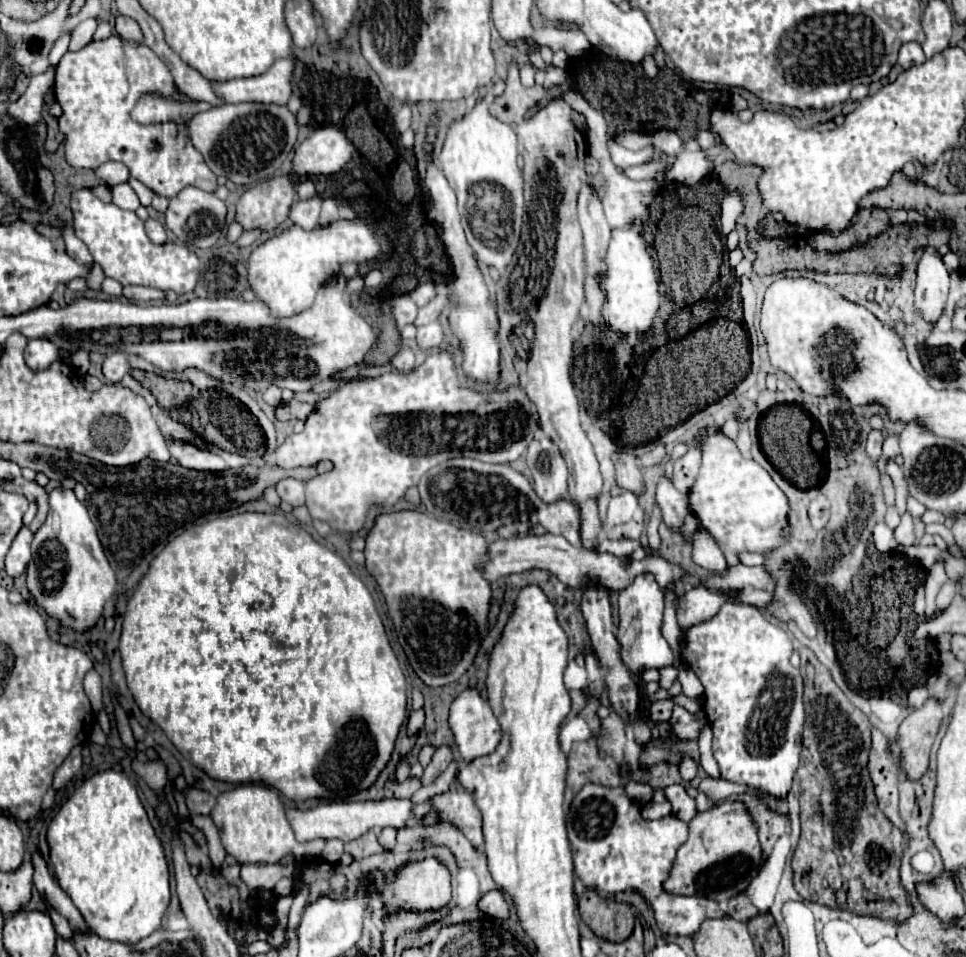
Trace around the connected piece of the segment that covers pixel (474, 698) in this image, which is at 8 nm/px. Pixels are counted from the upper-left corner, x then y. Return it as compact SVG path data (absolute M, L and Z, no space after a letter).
M468 688L464 690L450 706L450 728L454 732L454 740L458 746L460 756L464 758L464 762L472 762L480 756L488 756L490 752L496 750L496 746L502 740L502 728L494 716L494 712L490 710L488 702L480 698L478 690Z

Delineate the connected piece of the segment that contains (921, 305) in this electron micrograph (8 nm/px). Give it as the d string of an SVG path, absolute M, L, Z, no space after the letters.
M926 248L918 264L914 300L916 300L918 312L928 324L934 326L942 316L948 300L948 290L950 290L950 280L948 280L948 270L942 262L942 256L936 254L936 250Z

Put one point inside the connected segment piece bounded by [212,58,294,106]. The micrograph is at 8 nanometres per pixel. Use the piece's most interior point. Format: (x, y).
(275, 86)

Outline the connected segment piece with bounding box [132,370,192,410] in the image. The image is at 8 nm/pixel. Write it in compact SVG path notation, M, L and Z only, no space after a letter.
M134 370L132 376L152 392L152 396L158 400L158 406L164 410L170 410L178 404L186 404L186 400L192 400L192 384L188 382L176 382L166 380L162 376Z

